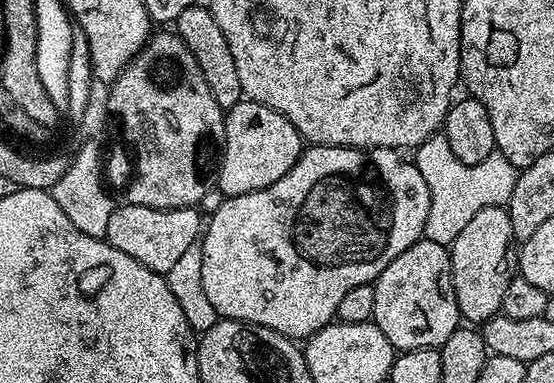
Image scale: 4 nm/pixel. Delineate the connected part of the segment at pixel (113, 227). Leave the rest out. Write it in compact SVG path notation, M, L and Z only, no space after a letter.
M127 201L121 203L121 207L120 204L113 206L104 239L114 249L122 249L122 253L126 253L126 257L130 257L140 268L167 276L182 253L196 245L201 238L202 219L200 223L199 210L196 207L146 209Z

